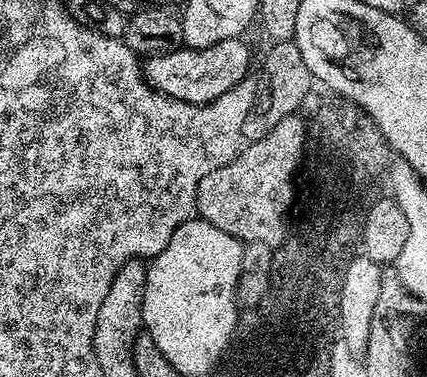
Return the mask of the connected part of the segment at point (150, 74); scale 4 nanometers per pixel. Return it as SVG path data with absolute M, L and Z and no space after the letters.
M228 38L211 48L182 48L163 56L146 57L143 62L145 81L168 98L183 100L196 106L214 102L225 92L231 92L231 88L238 86L244 78L250 77L249 50L243 43L241 38Z

